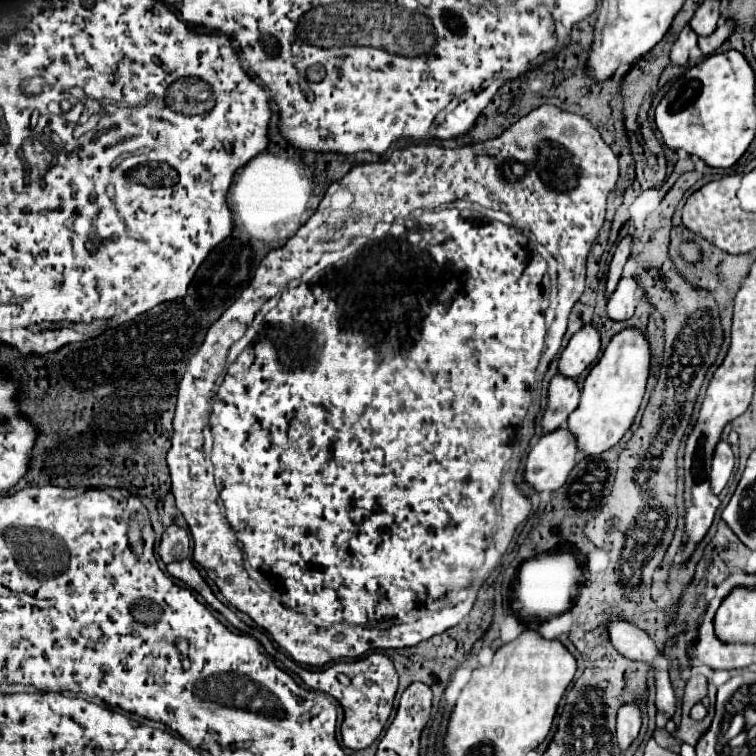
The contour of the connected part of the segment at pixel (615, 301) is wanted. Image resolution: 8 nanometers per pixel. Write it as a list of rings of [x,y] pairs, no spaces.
[[[622,276],[614,294],[608,300],[608,316],[612,320],[626,320],[634,314],[638,300],[638,282],[632,276]]]

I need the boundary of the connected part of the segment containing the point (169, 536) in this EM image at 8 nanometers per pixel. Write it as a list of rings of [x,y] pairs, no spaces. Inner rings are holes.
[[[168,526],[160,542],[160,558],[170,564],[190,556],[190,534],[180,526]]]

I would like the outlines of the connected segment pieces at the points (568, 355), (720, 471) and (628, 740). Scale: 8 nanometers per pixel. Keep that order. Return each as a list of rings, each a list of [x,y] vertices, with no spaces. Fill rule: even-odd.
[[[584,324],[564,348],[558,360],[558,372],[564,376],[580,376],[600,352],[600,332],[594,324]]]
[[[722,440],[722,442],[718,442],[718,446],[714,450],[714,462],[712,462],[712,472],[710,472],[712,490],[716,494],[720,494],[720,490],[726,486],[732,470],[734,470],[734,454],[732,454],[730,444]]]
[[[622,706],[618,710],[618,720],[616,720],[616,732],[618,732],[618,746],[620,746],[620,752],[628,750],[628,746],[634,742],[634,738],[638,736],[640,732],[640,724],[642,724],[642,718],[640,718],[640,710],[636,706]]]

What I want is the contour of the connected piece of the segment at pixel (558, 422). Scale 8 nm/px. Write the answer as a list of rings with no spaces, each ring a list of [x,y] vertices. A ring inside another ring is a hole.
[[[556,374],[550,380],[548,388],[548,410],[542,418],[542,430],[550,432],[566,424],[568,416],[580,402],[580,386],[578,378],[562,378]]]

